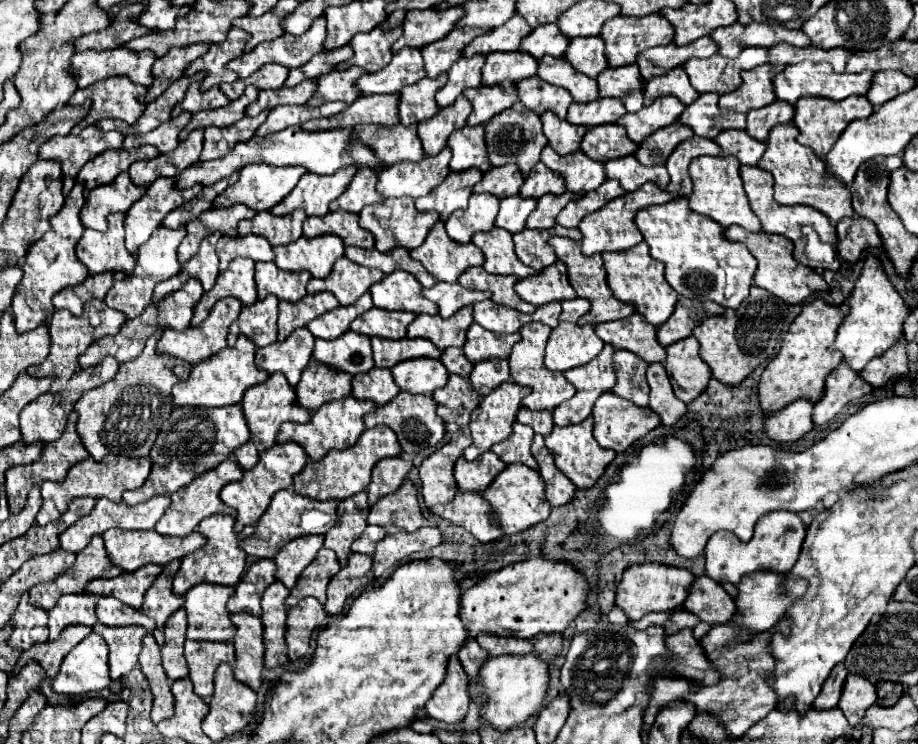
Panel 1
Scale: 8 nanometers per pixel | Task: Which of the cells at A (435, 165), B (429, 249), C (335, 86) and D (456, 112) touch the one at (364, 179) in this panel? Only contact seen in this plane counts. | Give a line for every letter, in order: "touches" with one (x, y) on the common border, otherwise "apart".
A: touches (375, 185)
B: apart
C: apart
D: apart

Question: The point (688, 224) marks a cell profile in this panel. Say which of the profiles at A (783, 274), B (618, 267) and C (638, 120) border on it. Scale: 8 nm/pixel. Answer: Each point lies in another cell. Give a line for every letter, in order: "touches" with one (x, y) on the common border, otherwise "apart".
A: touches (747, 249)
B: touches (664, 268)
C: apart

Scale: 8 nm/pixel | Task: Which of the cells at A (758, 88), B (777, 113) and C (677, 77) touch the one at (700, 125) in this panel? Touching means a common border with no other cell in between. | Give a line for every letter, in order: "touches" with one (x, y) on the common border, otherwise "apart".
A: touches (729, 110)
B: touches (746, 120)
C: touches (693, 101)

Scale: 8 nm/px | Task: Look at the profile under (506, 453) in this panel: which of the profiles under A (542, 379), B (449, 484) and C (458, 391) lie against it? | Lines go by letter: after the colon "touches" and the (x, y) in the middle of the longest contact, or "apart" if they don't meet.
A: apart
B: apart
C: apart

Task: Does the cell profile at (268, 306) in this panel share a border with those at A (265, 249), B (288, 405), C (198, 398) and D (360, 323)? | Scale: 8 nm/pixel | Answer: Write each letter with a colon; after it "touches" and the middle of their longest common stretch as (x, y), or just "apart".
A: apart
B: apart
C: touches (249, 340)
D: apart

